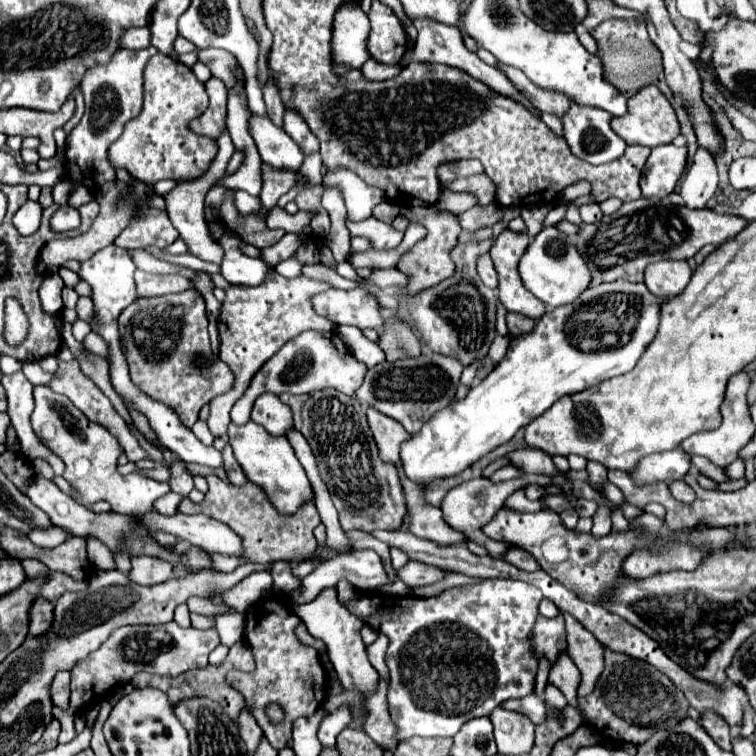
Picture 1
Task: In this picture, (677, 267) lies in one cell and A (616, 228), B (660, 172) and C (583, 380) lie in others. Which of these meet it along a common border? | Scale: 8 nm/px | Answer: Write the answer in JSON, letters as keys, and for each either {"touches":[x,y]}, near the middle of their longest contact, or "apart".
{"A":{"touches":[660,260]},"B":"apart","C":{"touches":[652,292]}}

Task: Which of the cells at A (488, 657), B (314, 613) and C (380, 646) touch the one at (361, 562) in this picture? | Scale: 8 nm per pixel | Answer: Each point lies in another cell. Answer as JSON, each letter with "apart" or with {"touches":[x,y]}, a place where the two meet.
{"A":{"touches":[353,586]},"B":{"touches":[316,595]},"C":"apart"}

